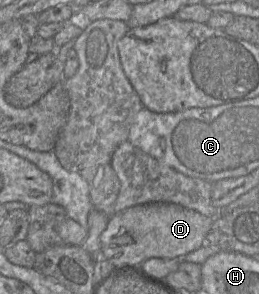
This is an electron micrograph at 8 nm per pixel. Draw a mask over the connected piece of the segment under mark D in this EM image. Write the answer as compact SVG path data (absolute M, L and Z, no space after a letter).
M173 203L136 205L109 218L100 236L100 256L113 265L142 264L150 258L182 258L206 243L213 222L211 217Z

